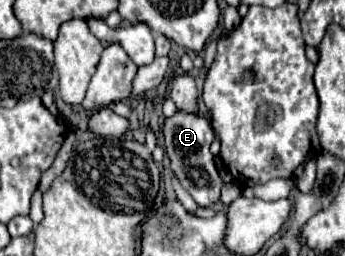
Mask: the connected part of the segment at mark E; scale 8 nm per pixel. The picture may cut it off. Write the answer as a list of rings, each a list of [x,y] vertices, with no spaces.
[[[177,111],[173,117],[165,119],[163,135],[165,135],[165,151],[171,159],[171,169],[175,175],[179,175],[181,185],[191,193],[195,203],[199,207],[211,207],[213,203],[217,203],[223,181],[209,151],[209,145],[213,143],[213,129],[209,121],[201,115],[183,115],[183,111]]]

